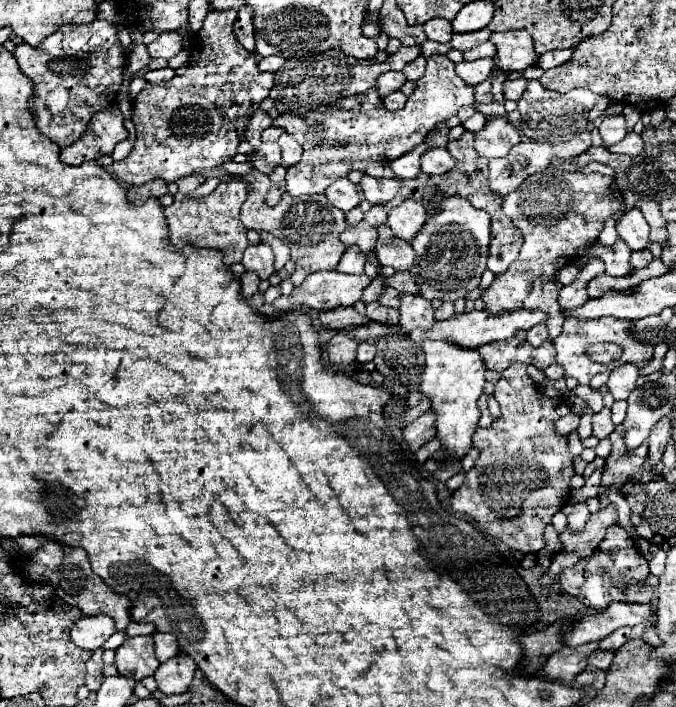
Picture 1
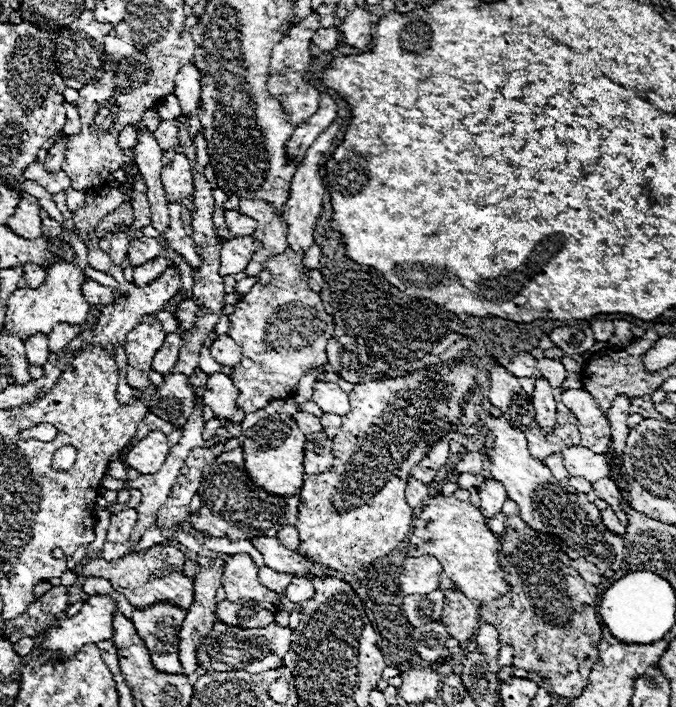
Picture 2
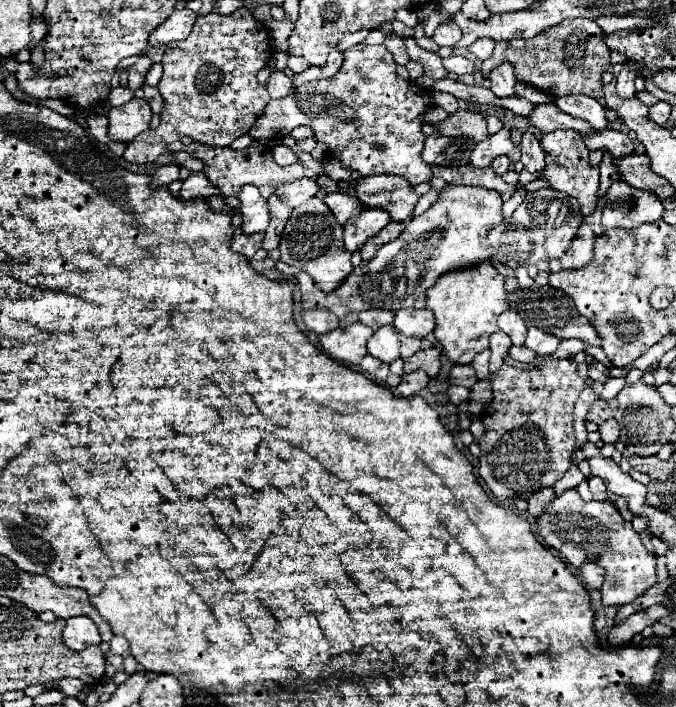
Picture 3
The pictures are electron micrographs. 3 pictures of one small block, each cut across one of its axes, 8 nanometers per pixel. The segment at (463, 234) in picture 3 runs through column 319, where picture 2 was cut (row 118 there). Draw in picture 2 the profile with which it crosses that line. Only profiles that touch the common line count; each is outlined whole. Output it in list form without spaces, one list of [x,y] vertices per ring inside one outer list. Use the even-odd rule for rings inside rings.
[[[312,12],[310,16],[306,16],[302,20],[302,24],[296,24],[288,36],[278,42],[274,46],[274,52],[272,52],[272,64],[270,64],[270,80],[268,80],[268,90],[270,94],[280,102],[280,106],[284,108],[284,112],[288,114],[288,120],[290,124],[298,126],[302,122],[306,122],[312,114],[318,112],[318,92],[312,84],[312,78],[310,78],[310,40],[314,36],[314,32],[318,30],[320,26],[320,18]]]

